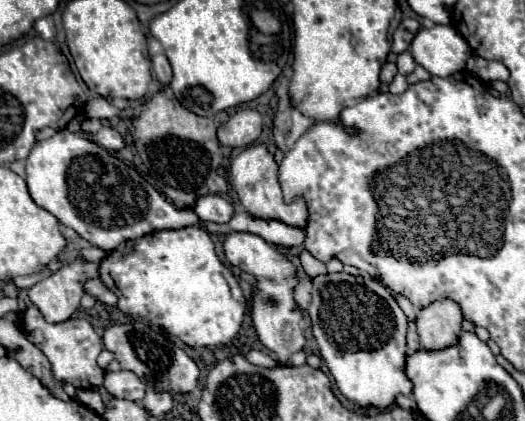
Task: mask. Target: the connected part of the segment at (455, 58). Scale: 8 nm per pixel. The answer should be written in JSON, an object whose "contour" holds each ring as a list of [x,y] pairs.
{"contour":[[[437,24],[417,32],[411,44],[411,54],[415,62],[433,76],[447,78],[465,70],[471,48],[453,26]]]}

